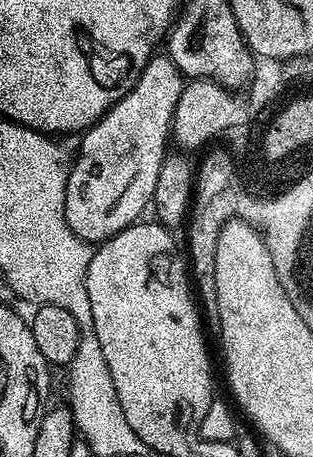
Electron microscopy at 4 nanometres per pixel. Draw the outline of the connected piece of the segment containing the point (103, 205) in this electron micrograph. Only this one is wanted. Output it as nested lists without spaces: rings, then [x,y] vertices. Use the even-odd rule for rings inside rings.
[[[155,54],[147,66],[143,66],[129,93],[112,104],[97,123],[85,129],[65,187],[65,221],[80,240],[85,240],[90,246],[100,245],[142,219],[141,211],[150,207],[155,194],[155,182],[159,182],[159,166],[167,155],[167,125],[172,121],[173,111],[185,85],[186,81],[177,69],[176,62],[169,59],[168,55]]]

